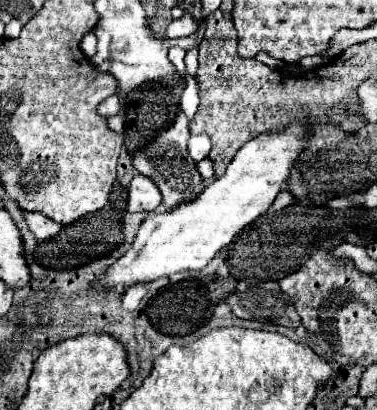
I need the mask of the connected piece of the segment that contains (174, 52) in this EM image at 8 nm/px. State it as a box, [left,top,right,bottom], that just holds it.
[168,47,186,79]

